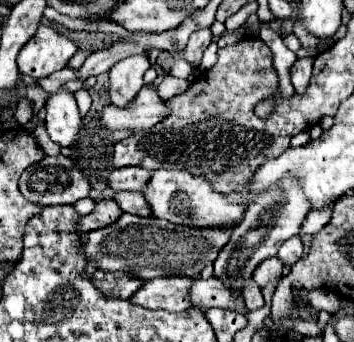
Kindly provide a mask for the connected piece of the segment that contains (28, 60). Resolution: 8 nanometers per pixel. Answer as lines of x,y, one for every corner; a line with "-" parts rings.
41,24
37,34
21,48
17,56
19,72
31,78
45,78
61,68
77,52
75,42
59,34
51,24

